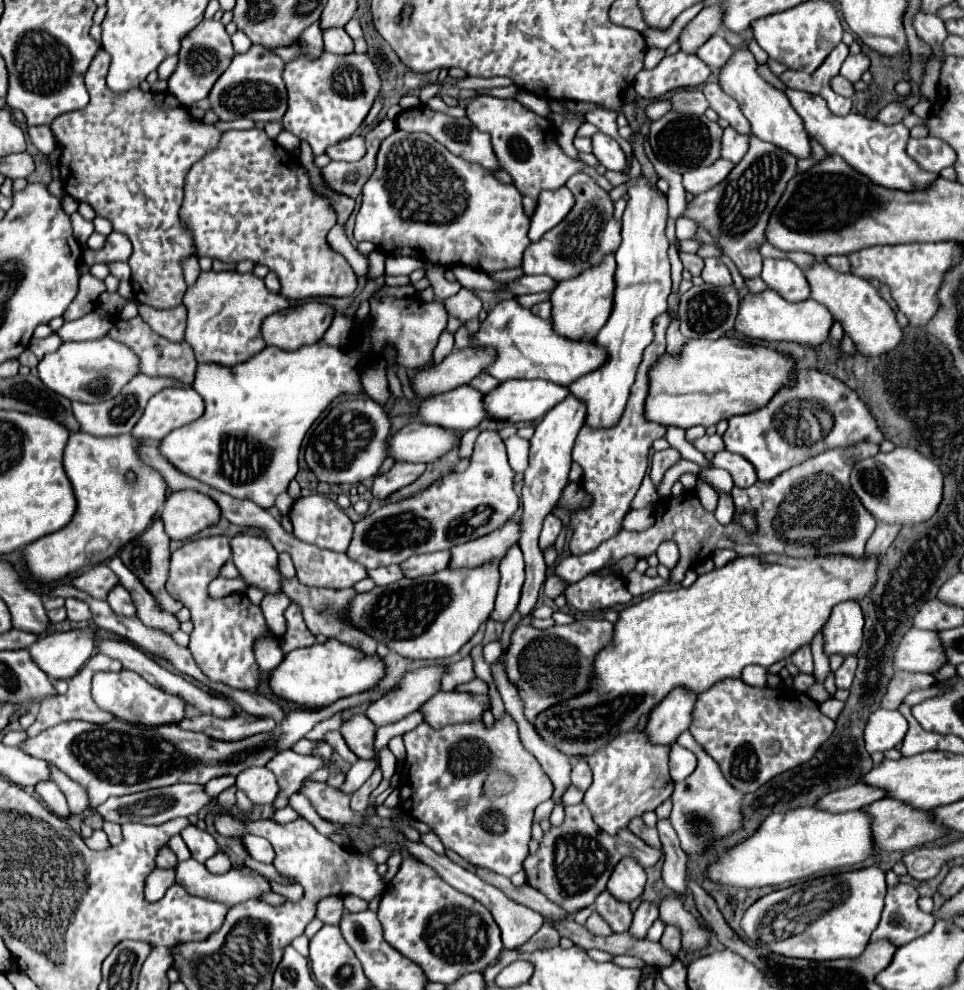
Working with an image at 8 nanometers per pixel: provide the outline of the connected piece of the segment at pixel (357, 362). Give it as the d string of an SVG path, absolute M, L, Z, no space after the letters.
M425 262L425 265L427 267L425 275L434 291L435 300L423 302L421 298L371 296L369 298L371 322L351 338L349 348L333 348L325 340L319 340L311 346L301 346L291 352L267 346L265 350L257 352L257 356L231 368L219 364L199 364L193 388L205 400L205 414L199 420L181 426L173 430L169 436L165 436L161 440L161 454L169 458L169 462L183 474L189 474L221 492L227 492L235 498L253 500L265 510L275 506L275 498L287 490L289 482L297 474L299 448L307 430L337 396L343 394L357 396L365 392L361 386L361 368L369 360L383 358L387 346L395 350L397 364L407 370L421 370L433 360L433 348L437 346L437 340L447 326L447 312L443 308L443 298L453 296L462 285L459 282L449 282L445 278L449 266L433 262Z

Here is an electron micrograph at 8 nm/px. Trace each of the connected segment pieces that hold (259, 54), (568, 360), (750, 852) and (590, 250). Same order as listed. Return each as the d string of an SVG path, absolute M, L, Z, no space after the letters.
M253 44L247 52L237 54L231 62L231 66L221 74L221 78L215 82L209 102L213 104L213 112L229 122L237 118L251 118L255 122L271 122L281 120L287 110L287 90L285 82L281 78L283 74L283 60L267 50L265 46Z
M517 298L503 300L489 312L477 336L471 338L471 346L491 346L497 350L497 360L485 372L495 376L499 382L513 378L541 378L569 386L577 378L599 370L607 362L605 348L597 346L593 338L571 340L557 334L551 320L535 316L529 308L523 308Z
M817 806L797 808L785 814L771 814L761 824L757 834L709 866L709 878L735 888L761 888L801 880L823 870L861 864L877 850L871 822L871 814L861 810L833 814Z
M575 174L567 186L575 194L575 206L569 216L549 230L539 242L533 242L523 254L523 272L525 274L545 274L555 282L573 278L585 268L595 266L603 256L617 250L621 244L621 224L613 218L613 202L609 194L587 174Z

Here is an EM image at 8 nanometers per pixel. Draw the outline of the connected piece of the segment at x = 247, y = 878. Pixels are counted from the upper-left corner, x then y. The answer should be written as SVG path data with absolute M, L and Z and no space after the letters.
M189 858L189 860L177 862L177 866L173 870L175 870L175 882L181 884L189 894L209 898L209 900L217 900L217 902L223 902L227 906L235 906L235 904L245 902L245 900L257 900L261 896L261 892L269 890L267 880L261 874L257 874L257 872L253 872L249 868L229 870L229 872L225 872L221 876L215 876L215 874L209 874L209 870L201 862Z

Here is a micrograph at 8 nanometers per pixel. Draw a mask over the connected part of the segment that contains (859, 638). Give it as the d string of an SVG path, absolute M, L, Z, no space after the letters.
M841 602L833 606L833 612L825 626L823 634L823 652L827 656L855 656L863 642L863 612L859 602Z

